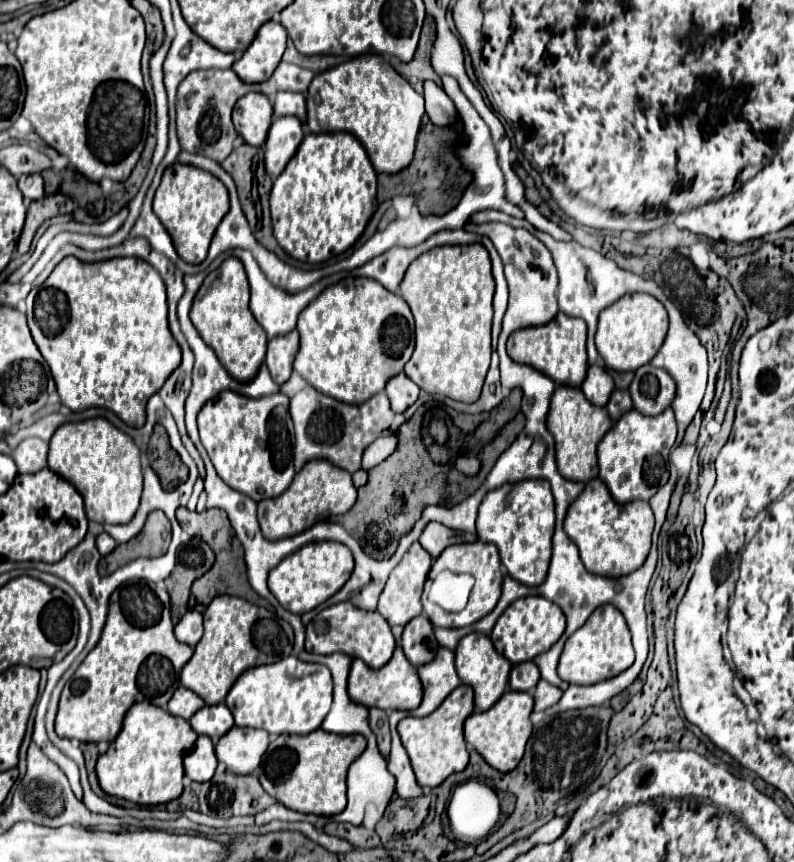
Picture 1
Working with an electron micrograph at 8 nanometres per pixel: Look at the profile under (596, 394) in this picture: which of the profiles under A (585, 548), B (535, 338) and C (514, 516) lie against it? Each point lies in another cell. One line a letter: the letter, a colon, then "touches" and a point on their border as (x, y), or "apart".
A: apart
B: touches (585, 376)
C: apart

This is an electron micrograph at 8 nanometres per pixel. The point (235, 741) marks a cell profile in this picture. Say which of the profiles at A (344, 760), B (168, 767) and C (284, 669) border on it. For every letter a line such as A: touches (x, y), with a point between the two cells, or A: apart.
A: touches (265, 752)
B: apart
C: touches (256, 728)

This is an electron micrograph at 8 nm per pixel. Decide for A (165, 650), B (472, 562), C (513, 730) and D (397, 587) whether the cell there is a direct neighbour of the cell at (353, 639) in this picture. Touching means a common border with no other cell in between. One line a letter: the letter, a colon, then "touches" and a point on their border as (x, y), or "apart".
A: apart
B: apart
C: apart
D: touches (383, 617)

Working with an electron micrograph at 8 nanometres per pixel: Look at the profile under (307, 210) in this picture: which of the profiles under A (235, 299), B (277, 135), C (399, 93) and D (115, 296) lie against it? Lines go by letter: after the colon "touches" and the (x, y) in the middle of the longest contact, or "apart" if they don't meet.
A: apart
B: touches (292, 155)
C: touches (356, 138)
D: apart

